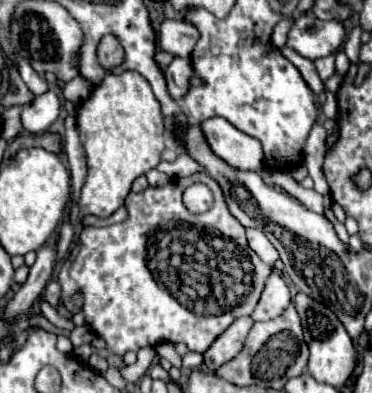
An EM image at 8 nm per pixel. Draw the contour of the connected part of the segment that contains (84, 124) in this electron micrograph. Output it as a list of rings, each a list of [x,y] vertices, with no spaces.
[[[114,35],[102,37],[98,45],[98,61],[106,69],[106,77],[76,113],[80,141],[88,159],[88,177],[80,195],[82,217],[88,213],[110,217],[124,203],[134,179],[160,163],[160,155],[166,147],[160,103],[156,101],[150,83],[138,73],[112,73],[112,69],[124,61],[124,47]]]

